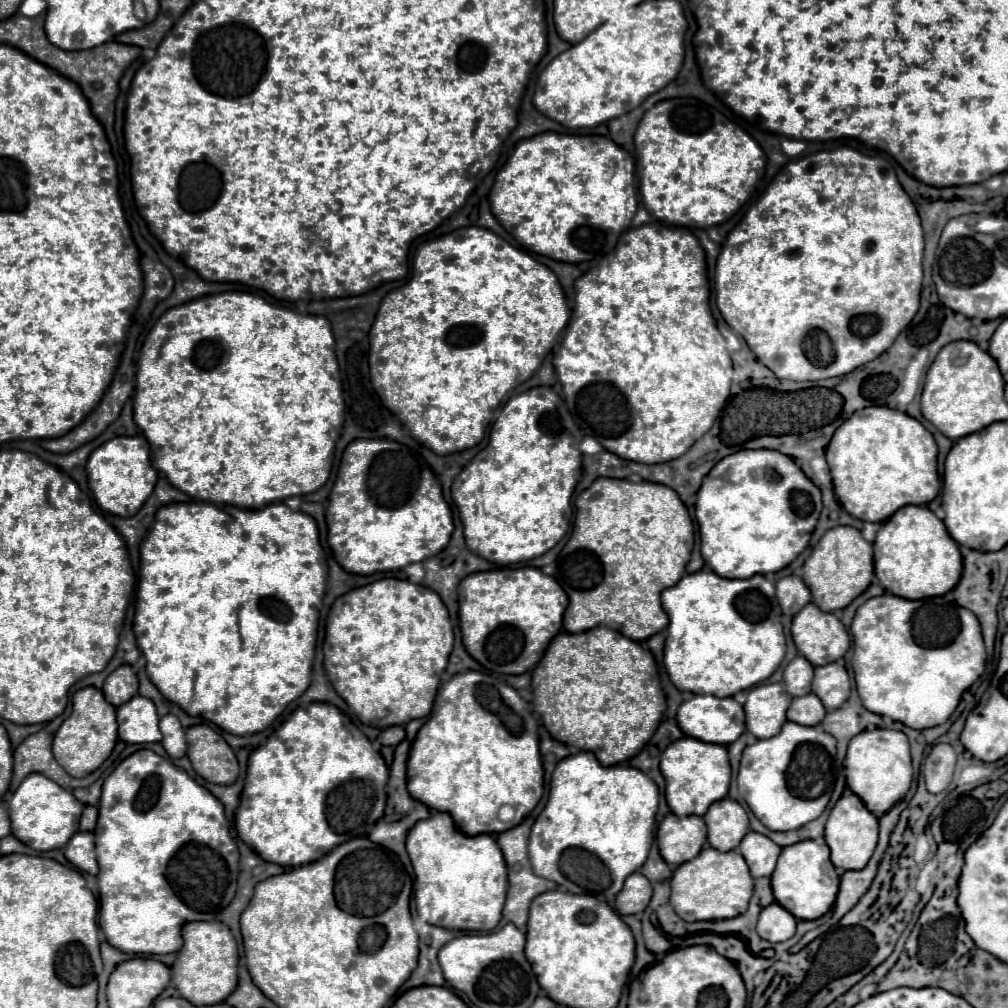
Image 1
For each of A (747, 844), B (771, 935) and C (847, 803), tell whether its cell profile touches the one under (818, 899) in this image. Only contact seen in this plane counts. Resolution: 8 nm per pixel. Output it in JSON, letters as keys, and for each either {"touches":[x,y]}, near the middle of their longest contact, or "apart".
{"A":{"touches":[776,862]},"B":{"touches":[786,909]},"C":{"touches":[830,857]}}

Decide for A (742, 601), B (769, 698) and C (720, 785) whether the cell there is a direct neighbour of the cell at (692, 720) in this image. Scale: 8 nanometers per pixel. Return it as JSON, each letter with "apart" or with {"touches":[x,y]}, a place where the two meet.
{"A":{"touches":[711,695]},"B":{"touches":[744,717]},"C":{"touches":[704,741]}}

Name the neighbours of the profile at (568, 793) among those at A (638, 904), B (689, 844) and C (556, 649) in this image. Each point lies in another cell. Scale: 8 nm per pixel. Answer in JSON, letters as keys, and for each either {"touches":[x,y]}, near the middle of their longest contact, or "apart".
{"A":{"touches":[622,886]},"B":{"touches":[654,833]},"C":{"touches":[599,760]}}

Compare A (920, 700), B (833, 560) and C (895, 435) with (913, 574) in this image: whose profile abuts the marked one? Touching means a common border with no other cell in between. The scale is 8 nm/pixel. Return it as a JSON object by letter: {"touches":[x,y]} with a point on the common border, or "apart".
{"A":{"touches":[911,599]},"B":{"touches":[872,561]},"C":{"touches":[895,512]}}

